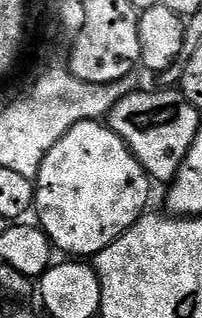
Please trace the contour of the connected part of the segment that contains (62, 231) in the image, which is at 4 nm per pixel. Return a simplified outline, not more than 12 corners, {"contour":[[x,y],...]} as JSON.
{"contour":[[103,122],[46,153],[34,215],[57,252],[95,257],[154,183]]}

